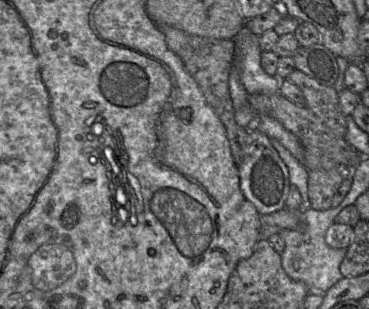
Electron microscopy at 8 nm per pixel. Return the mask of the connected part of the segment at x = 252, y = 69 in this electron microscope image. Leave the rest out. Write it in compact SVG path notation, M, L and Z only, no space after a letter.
M245 25L233 39L238 50L238 67L240 69L240 79L248 94L276 94L282 83L281 78L268 75L261 66L262 51L259 47L259 38Z

